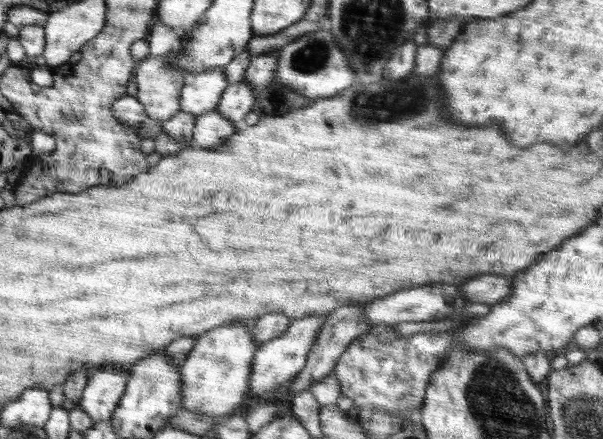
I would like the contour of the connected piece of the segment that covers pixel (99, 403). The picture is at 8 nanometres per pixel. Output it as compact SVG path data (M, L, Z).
M107 363L90 375L77 407L84 409L93 423L109 421L126 391L128 375L130 371L123 365Z

